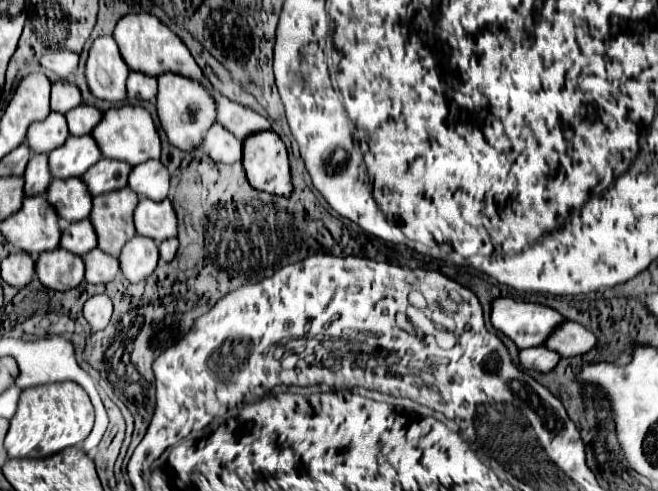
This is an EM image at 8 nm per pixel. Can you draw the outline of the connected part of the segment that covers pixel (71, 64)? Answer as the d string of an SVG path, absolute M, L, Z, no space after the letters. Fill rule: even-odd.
M54 52L54 54L46 54L40 62L42 62L44 68L48 68L48 70L56 72L58 76L66 78L76 70L78 56L72 54L72 52Z

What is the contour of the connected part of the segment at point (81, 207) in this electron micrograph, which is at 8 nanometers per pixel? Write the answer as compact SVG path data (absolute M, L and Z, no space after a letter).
M80 178L52 180L46 198L50 206L54 206L56 214L68 222L78 222L88 218L92 208L92 196Z

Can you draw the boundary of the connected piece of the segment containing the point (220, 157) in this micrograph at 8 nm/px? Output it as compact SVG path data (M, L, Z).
M216 124L212 126L204 140L202 140L202 150L216 162L226 162L232 164L242 158L242 142L234 138L224 126Z

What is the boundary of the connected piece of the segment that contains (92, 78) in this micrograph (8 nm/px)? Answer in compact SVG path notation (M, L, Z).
M96 38L86 60L86 82L90 92L100 100L122 102L126 98L128 72L114 38Z

